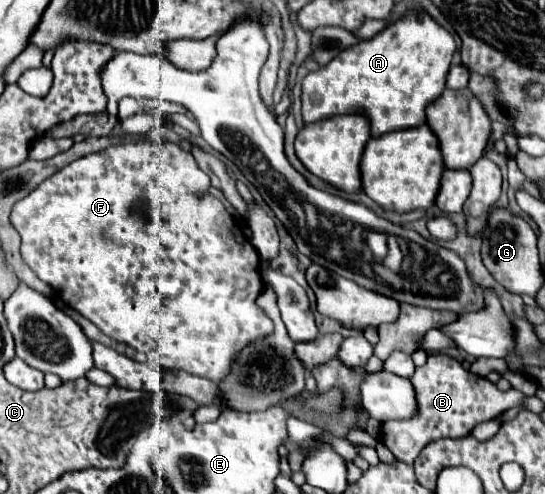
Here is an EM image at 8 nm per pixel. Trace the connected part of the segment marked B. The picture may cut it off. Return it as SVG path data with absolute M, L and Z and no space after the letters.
M446 353L430 355L426 365L416 367L414 375L408 381L414 385L418 411L410 419L382 423L380 435L382 435L382 443L394 453L394 457L410 465L430 441L440 437L462 439L470 435L478 423L500 417L504 411L518 407L524 399L524 395L516 389L504 393L488 379L466 371L454 357Z

